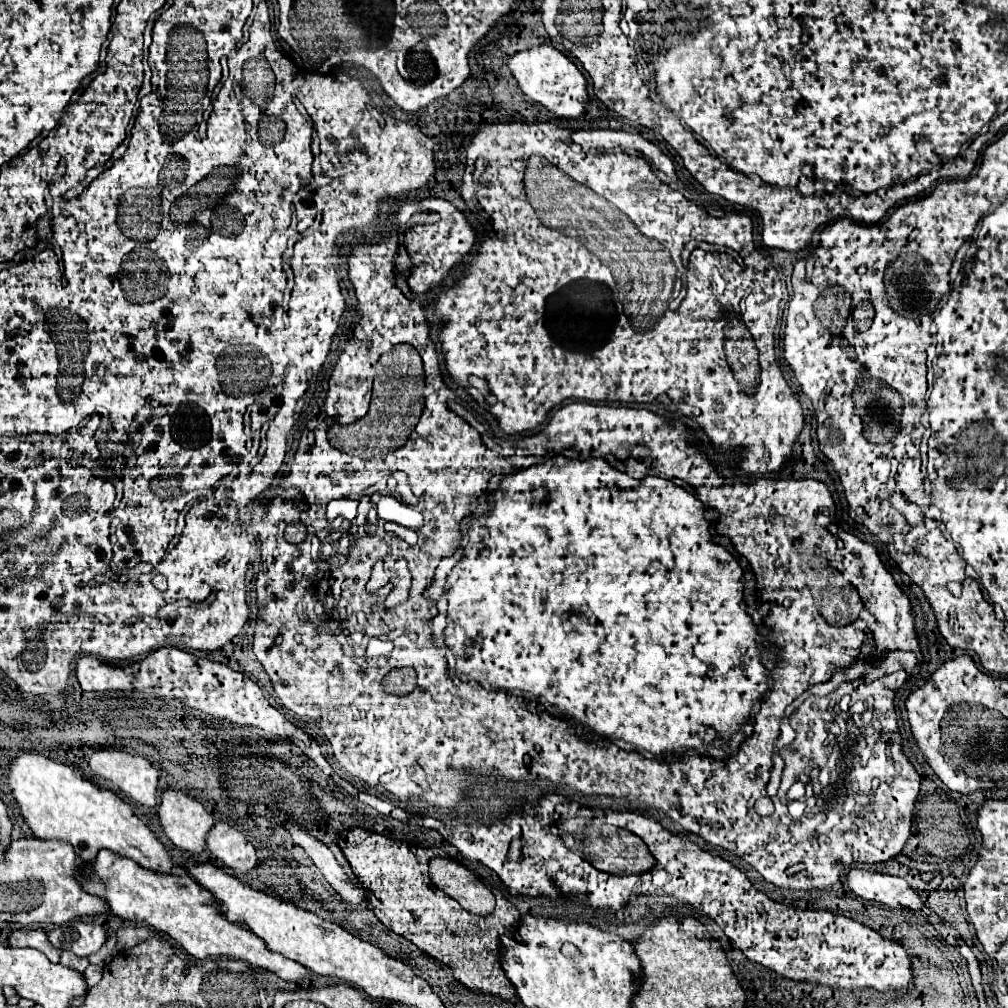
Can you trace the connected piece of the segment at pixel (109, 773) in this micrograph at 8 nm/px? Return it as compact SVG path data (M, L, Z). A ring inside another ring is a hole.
M98 750L90 756L90 768L144 806L156 806L158 770L144 756L118 750Z

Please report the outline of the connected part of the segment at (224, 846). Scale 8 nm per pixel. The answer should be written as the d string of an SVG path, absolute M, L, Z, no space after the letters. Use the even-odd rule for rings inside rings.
M226 822L214 824L214 828L208 832L206 844L218 860L222 860L238 874L246 874L258 866L254 846L246 840L242 832L228 826Z

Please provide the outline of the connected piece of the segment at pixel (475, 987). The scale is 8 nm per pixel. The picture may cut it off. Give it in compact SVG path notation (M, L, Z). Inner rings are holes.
M352 828L348 832L342 832L342 836L338 838L338 844L340 844L344 856L348 858L358 882L362 886L366 886L370 892L374 892L374 894L370 894L368 902L374 906L374 914L380 918L380 922L384 926L388 926L392 932L408 938L412 944L416 944L428 956L448 964L454 972L454 978L460 980L472 992L492 994L492 996L498 996L508 1002L518 1000L512 982L506 978L506 974L502 970L502 942L500 942L500 938L514 924L518 930L522 916L502 894L498 894L498 906L492 914L476 916L472 912L466 912L454 898L450 898L448 894L444 894L442 890L438 890L432 884L430 874L428 874L428 862L432 860L432 850L422 848L422 846L412 846L408 842L392 840L392 838L380 836L372 830L364 830L364 828Z

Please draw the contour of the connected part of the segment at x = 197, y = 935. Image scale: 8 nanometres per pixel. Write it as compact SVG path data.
M100 850L96 862L88 864L88 874L84 878L80 876L80 882L84 890L88 890L90 894L102 896L116 916L140 924L144 922L168 934L178 946L182 946L196 960L206 960L210 956L244 960L252 966L270 970L282 980L294 984L302 984L306 980L312 980L314 976L302 964L270 952L266 942L258 938L254 932L250 932L250 928L226 920L222 910L218 910L218 902L214 900L214 896L208 890L200 888L200 884L196 884L190 876L156 874L152 870L138 866L130 858L122 858L114 852Z

